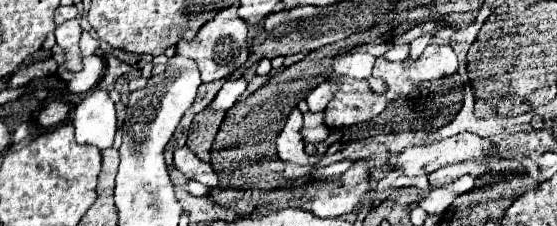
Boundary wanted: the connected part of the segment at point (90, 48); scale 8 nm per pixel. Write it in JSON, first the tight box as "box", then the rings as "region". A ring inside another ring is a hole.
{"box":[79,32,99,56],"region":[[[83,32],[83,34],[81,34],[81,42],[79,42],[81,54],[83,54],[83,56],[91,56],[97,48],[99,48],[99,42],[97,42],[89,32]]]}

